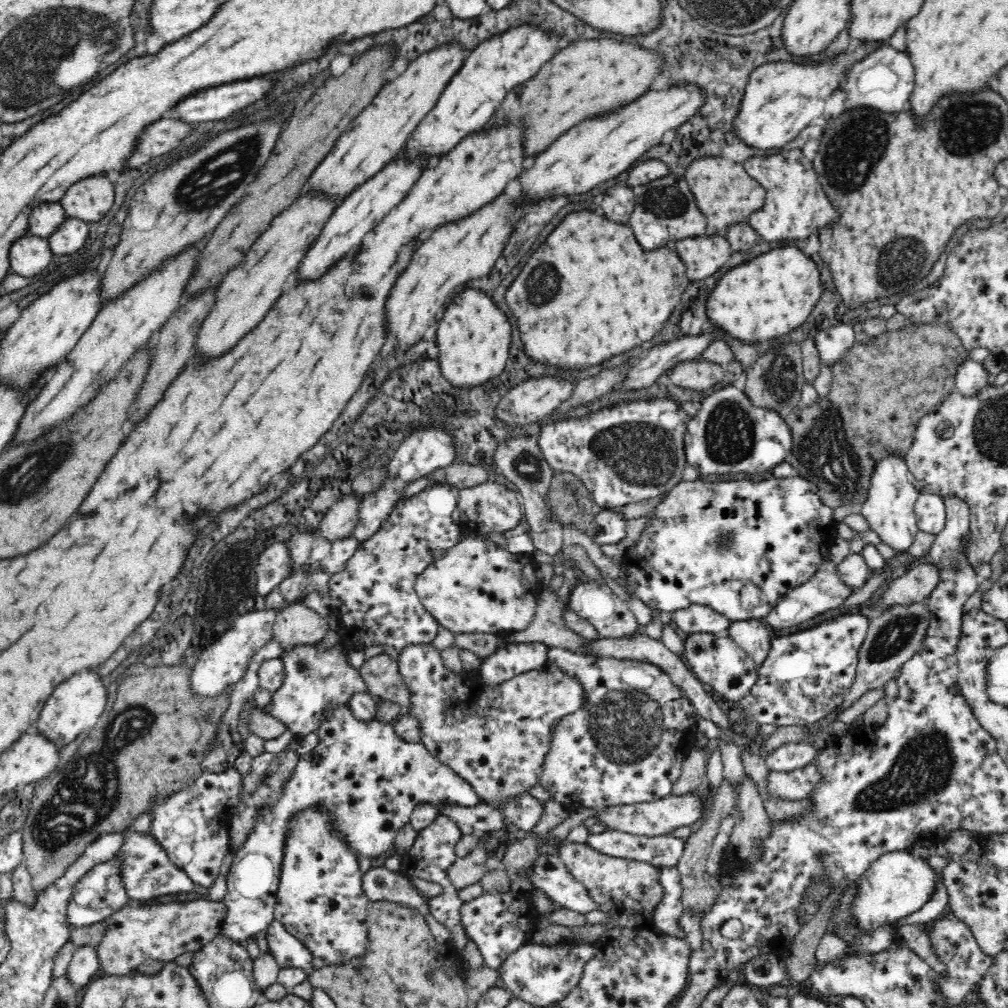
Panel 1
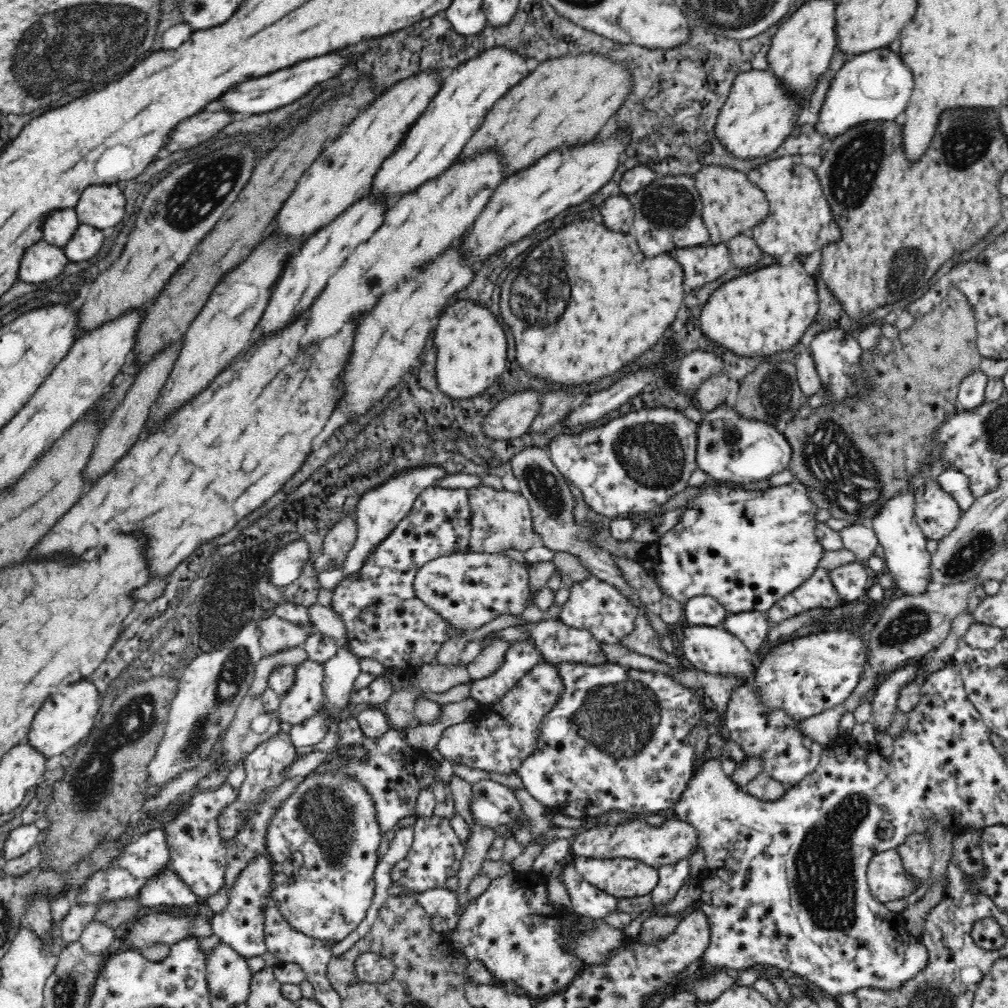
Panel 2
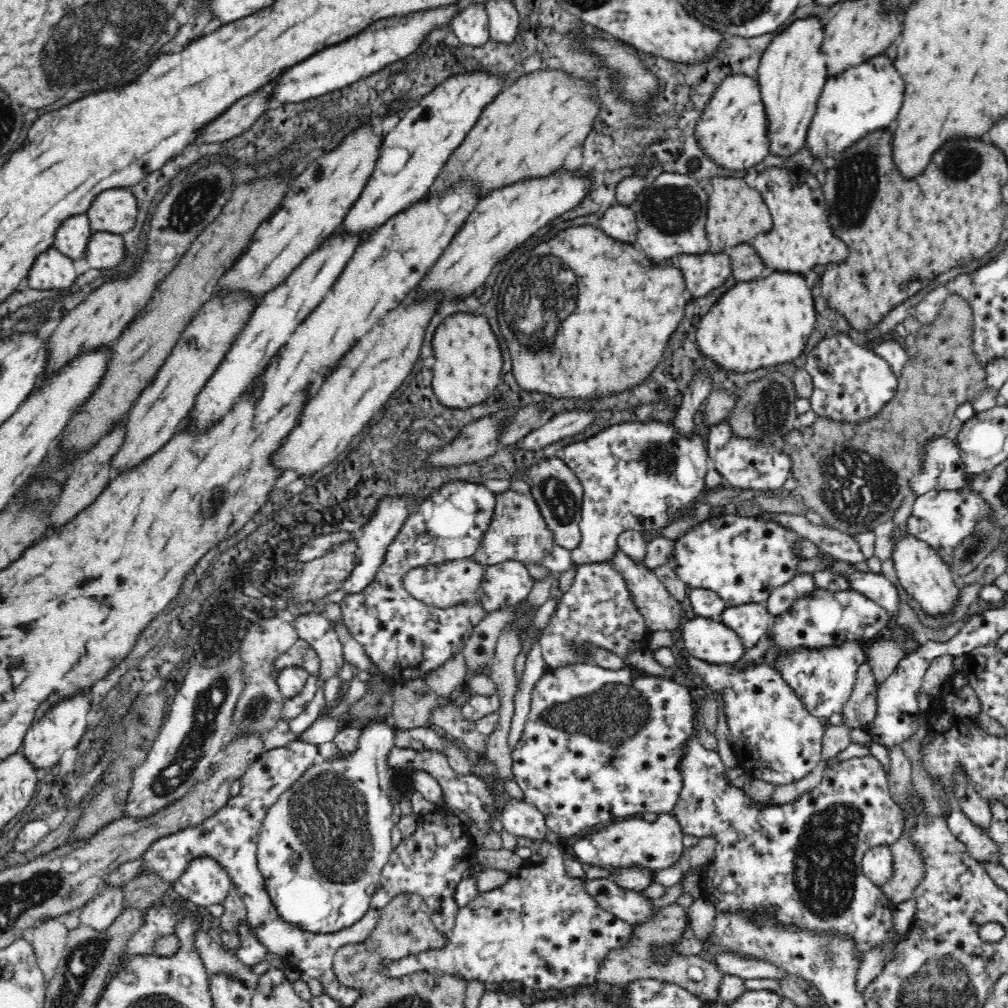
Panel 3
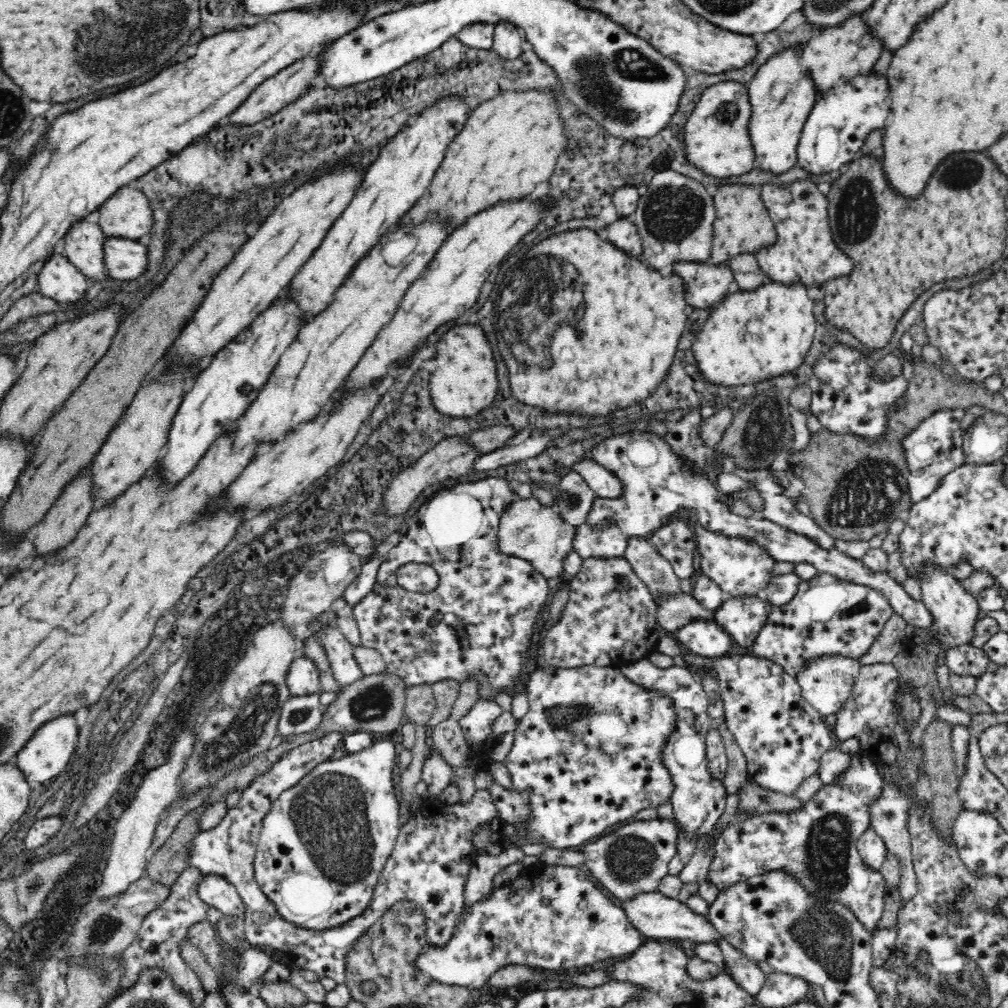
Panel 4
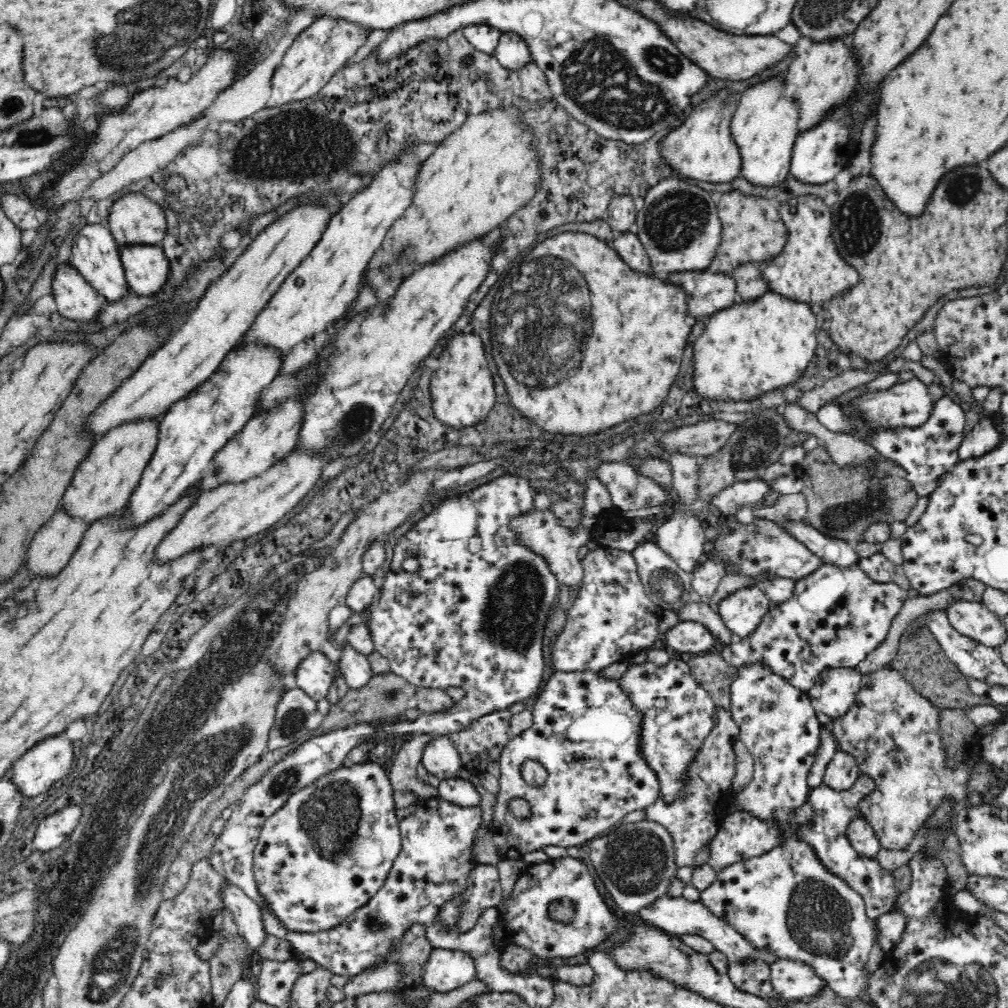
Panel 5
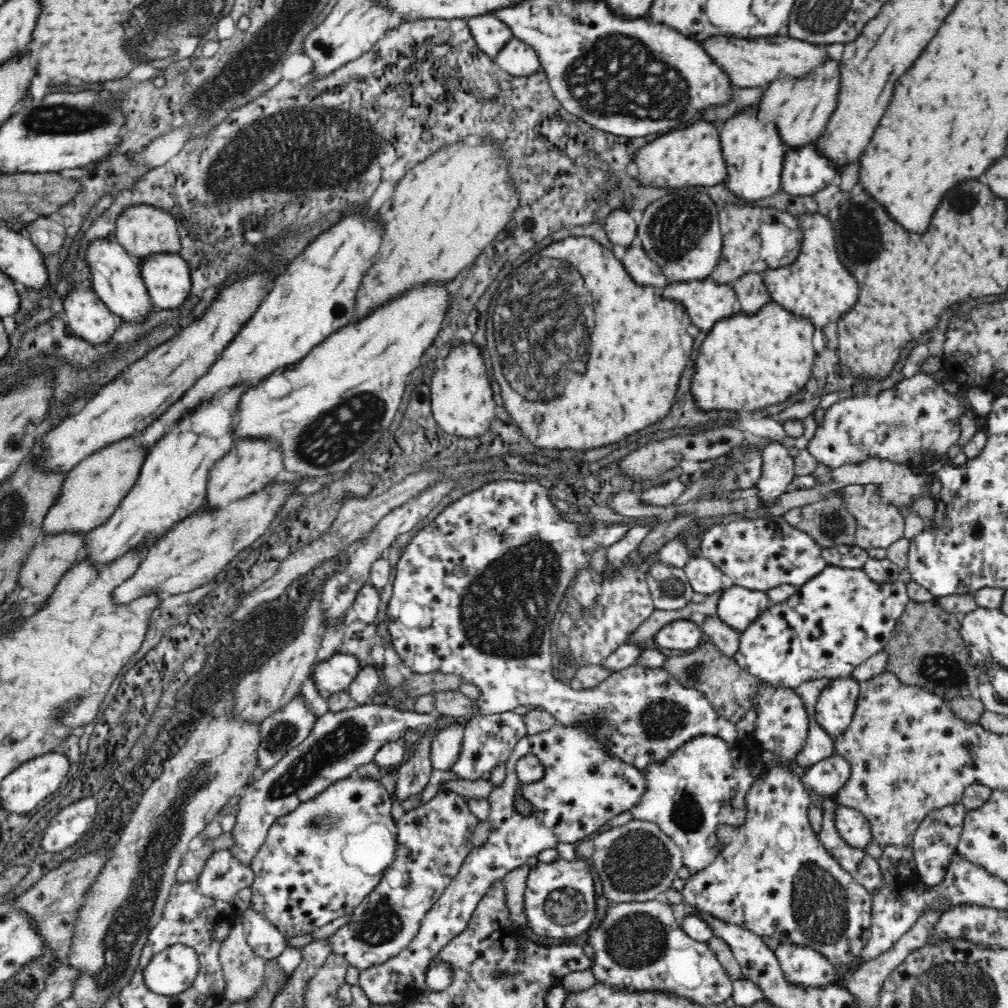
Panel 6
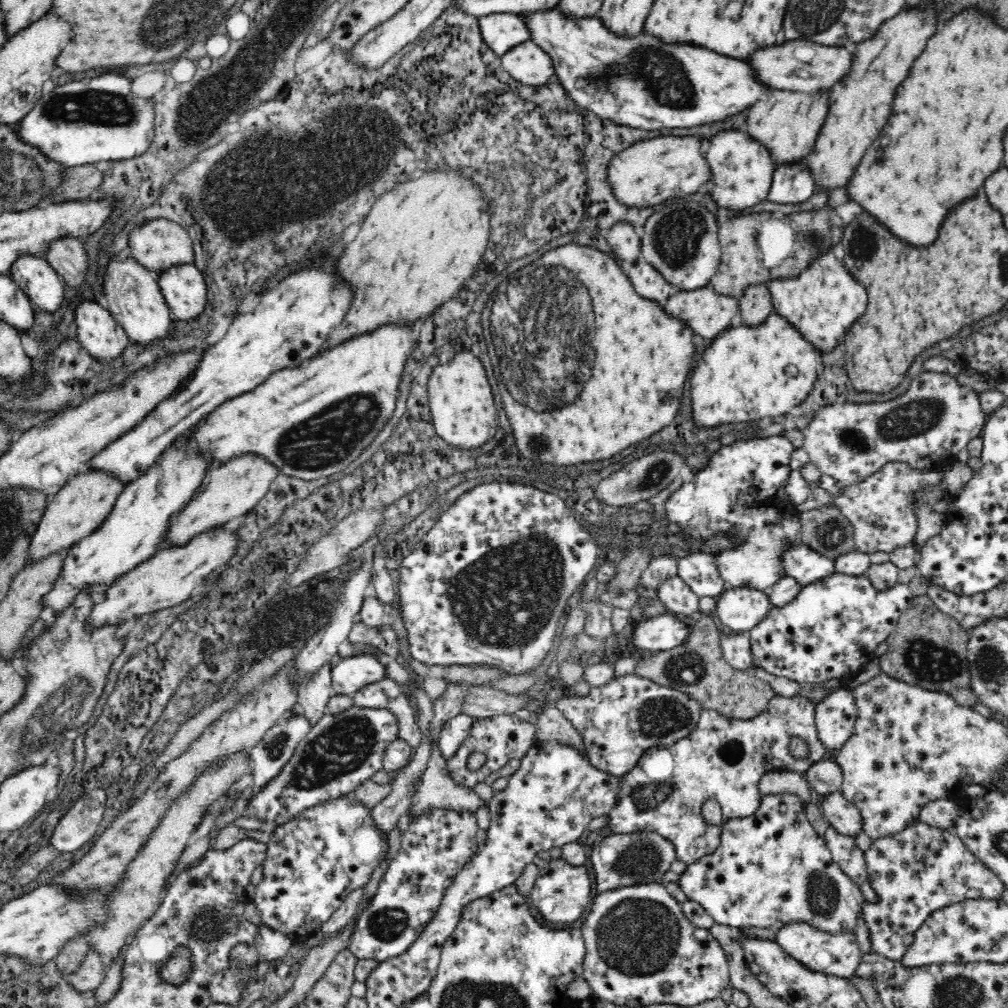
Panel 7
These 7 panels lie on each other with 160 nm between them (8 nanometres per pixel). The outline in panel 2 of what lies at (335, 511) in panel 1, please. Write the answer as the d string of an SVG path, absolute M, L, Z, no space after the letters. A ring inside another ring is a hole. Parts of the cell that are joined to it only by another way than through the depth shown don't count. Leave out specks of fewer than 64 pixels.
M346 514L338 522L332 524L328 534L324 536L322 554L314 559L314 567L318 573L322 570L336 569L343 566L346 554L352 550L357 538L357 524L354 515Z

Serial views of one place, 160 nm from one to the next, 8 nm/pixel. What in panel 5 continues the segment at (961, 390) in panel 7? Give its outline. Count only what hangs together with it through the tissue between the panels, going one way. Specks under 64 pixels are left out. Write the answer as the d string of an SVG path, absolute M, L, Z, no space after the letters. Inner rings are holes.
M916 377L907 382L896 383L887 389L858 396L846 405L846 412L859 414L869 426L875 428L908 428L912 432L930 421L935 403L930 399L927 384Z

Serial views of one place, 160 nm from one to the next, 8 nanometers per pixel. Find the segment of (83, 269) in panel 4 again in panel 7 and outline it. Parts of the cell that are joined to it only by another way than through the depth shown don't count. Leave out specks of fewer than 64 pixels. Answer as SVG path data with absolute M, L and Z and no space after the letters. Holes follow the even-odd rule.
M110 257L106 260L102 301L104 307L127 332L129 340L139 344L152 344L171 332L175 318L160 293L160 287L156 281L159 274L141 266L132 257L126 259L115 260L114 257Z

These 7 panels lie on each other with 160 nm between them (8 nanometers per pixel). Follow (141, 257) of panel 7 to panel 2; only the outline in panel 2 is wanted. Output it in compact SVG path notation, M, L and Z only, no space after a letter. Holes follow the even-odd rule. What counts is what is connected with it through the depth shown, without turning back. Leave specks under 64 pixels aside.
M94 184L84 189L74 208L81 224L102 230L123 222L126 198L118 185Z

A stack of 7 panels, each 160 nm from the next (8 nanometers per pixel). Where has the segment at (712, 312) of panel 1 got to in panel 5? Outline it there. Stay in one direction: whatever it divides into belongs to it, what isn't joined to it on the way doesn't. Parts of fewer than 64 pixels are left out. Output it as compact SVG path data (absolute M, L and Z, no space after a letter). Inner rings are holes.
M766 292L766 294L760 296L758 300L734 304L732 308L722 310L720 314L714 314L712 318L708 318L706 328L704 328L704 334L700 334L698 340L696 340L696 344L694 344L694 364L696 364L696 372L694 372L693 386L696 388L695 392L700 396L704 396L707 400L750 400L756 398L756 396L760 396L760 394L766 394L766 392L770 392L770 390L776 390L776 388L780 387L789 387L792 382L796 382L796 380L801 377L801 374L804 374L804 370L809 366L810 360L815 356L814 353L818 342L816 326L816 314L814 314L808 302L796 302L781 294L776 294L776 292Z

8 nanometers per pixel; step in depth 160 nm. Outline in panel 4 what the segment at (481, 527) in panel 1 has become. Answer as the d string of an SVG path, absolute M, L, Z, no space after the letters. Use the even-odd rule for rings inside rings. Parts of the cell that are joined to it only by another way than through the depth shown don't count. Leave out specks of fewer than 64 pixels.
M515 495L514 500L504 508L500 518L496 549L498 553L528 561L546 578L558 577L565 581L567 577L562 569L562 560L572 552L572 540L576 530L577 527L572 527L564 519L560 519L552 507L543 505L533 497L521 498L520 495Z

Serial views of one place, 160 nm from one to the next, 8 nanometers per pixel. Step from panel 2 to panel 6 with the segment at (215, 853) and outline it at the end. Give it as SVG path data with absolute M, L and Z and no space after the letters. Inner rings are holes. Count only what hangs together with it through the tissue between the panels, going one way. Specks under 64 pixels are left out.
M251 903L247 910L242 912L240 922L244 927L246 940L256 956L272 961L282 954L286 938L263 914L256 911Z

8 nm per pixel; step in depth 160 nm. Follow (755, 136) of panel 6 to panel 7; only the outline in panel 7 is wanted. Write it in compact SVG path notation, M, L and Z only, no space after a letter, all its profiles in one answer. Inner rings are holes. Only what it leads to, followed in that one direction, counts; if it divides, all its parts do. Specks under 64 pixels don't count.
M729 129L718 132L710 140L710 146L705 152L706 160L712 170L712 183L709 191L712 192L712 199L718 206L744 210L768 199L777 166L772 159L772 154L764 148L764 145L758 144L746 132Z

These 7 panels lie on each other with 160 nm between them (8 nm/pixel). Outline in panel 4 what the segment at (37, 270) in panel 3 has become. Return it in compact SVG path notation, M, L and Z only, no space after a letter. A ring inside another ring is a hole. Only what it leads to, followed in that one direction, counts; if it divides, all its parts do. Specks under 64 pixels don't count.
M52 253L46 259L36 278L36 284L44 296L63 303L80 300L87 293L89 282L90 279L60 253Z

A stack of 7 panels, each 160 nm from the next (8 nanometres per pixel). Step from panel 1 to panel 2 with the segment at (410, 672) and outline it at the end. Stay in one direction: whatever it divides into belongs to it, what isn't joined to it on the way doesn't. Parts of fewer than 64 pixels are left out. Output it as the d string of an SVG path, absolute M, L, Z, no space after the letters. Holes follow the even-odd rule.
M543 661L524 674L516 687L510 688L494 703L478 703L476 711L464 722L444 728L436 749L443 760L452 764L486 773L518 774L518 768L537 747L544 716L558 704L562 692L557 666L553 662Z

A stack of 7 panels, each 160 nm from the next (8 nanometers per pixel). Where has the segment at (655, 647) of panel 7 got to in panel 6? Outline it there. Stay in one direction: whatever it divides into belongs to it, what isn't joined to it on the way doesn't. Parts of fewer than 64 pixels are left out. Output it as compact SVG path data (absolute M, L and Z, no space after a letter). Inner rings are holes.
M678 620L664 626L652 643L660 650L692 652L702 646L702 632L695 620Z

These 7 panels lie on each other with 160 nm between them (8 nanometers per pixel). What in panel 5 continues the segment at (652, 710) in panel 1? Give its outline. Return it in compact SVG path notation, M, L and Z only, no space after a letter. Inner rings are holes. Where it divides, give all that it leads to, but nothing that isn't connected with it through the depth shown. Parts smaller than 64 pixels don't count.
M576 670L576 672L554 671L550 676L546 677L545 681L546 685L542 686L542 689L534 696L536 701L532 705L532 724L530 724L530 728L508 740L508 744L503 746L498 761L502 774L498 778L499 793L497 794L493 815L494 819L490 828L494 844L498 847L499 855L504 860L520 861L526 853L540 851L541 847L544 846L560 846L574 852L574 850L579 847L586 845L589 840L600 836L603 832L606 832L606 830L621 822L626 814L630 814L630 812L634 812L634 810L645 810L647 806L654 804L654 802L661 797L661 786L656 772L644 761L644 755L641 753L641 722L643 721L643 716L641 716L639 710L633 707L628 693L624 693L624 689L622 689L622 686L618 683L618 679L606 677L602 675L602 671ZM528 760L538 762L547 771L548 776L544 784L538 788L528 785L521 775L522 764L528 762ZM517 798L524 799L528 802L531 812L528 817L516 817L512 814L512 811L510 811L509 803Z

